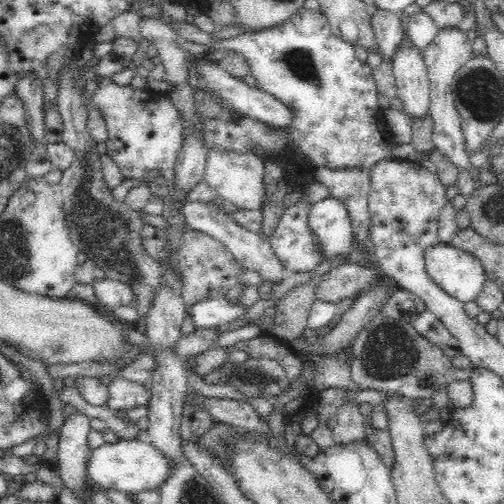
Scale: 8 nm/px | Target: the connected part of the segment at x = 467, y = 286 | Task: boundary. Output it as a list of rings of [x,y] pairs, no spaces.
[[[438,243],[426,249],[425,267],[428,276],[463,305],[477,301],[487,274],[484,265],[469,252],[449,244]]]

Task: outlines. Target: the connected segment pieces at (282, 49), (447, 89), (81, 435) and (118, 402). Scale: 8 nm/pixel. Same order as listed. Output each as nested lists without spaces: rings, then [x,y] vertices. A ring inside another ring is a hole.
[[[296,10],[288,20],[280,24],[239,34],[234,38],[214,41],[210,34],[200,31],[193,23],[187,21],[179,24],[170,22],[171,27],[178,33],[180,39],[207,44],[207,48],[233,50],[244,56],[251,68],[251,75],[256,79],[256,86],[272,94],[282,101],[293,112],[293,121],[288,131],[293,138],[293,144],[315,167],[325,166],[342,168],[342,166],[359,166],[370,171],[379,160],[392,159],[392,149],[396,142],[386,128],[385,113],[377,102],[378,90],[373,73],[367,63],[362,63],[356,57],[352,43],[332,34],[328,19],[320,10]]]
[[[458,26],[439,28],[430,44],[424,48],[423,57],[427,66],[429,78],[429,114],[433,118],[433,143],[438,150],[457,168],[466,168],[471,171],[464,135],[460,129],[460,115],[454,106],[452,96],[453,80],[456,72],[466,64],[471,56],[472,34],[462,31]]]
[[[78,411],[72,414],[62,426],[62,436],[57,450],[59,476],[70,490],[78,494],[78,498],[84,498],[91,492],[84,484],[86,462],[91,455],[87,442],[88,434],[91,432],[89,419]]]
[[[122,376],[113,377],[108,384],[107,407],[113,410],[128,410],[136,406],[147,406],[151,391],[146,391],[140,383],[131,382]]]

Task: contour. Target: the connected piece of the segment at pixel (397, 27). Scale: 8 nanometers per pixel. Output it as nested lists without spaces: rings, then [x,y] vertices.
[[[376,4],[373,8],[371,25],[375,32],[379,54],[390,61],[394,50],[405,43],[405,29],[400,25],[401,13],[384,10]]]

